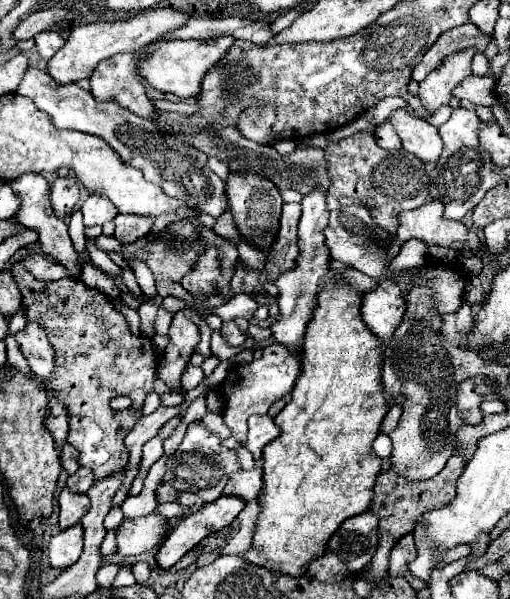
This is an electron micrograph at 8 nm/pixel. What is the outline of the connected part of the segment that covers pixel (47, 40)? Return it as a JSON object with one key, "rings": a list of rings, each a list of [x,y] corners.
{"rings":[[[40,32],[34,36],[34,40],[36,40],[36,50],[44,60],[50,60],[64,46],[64,40],[58,32]]]}

